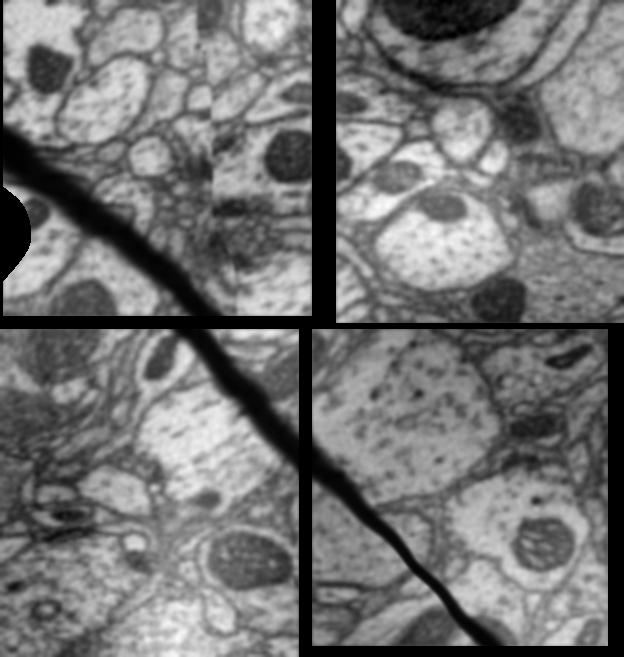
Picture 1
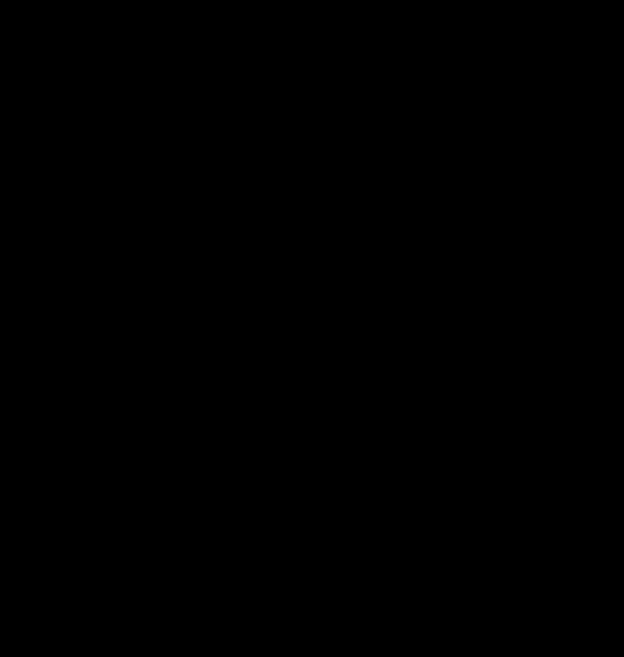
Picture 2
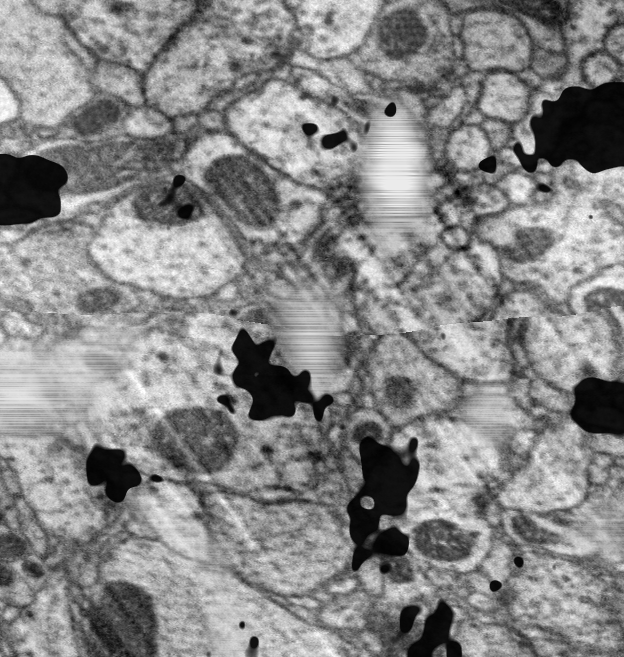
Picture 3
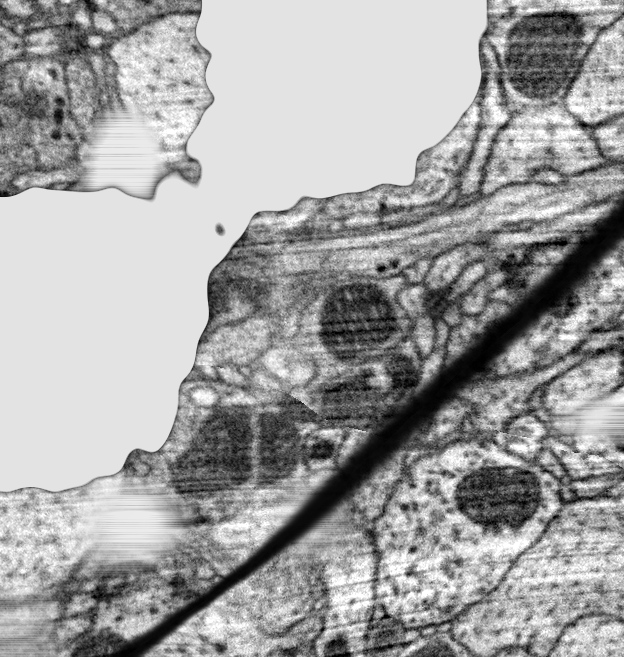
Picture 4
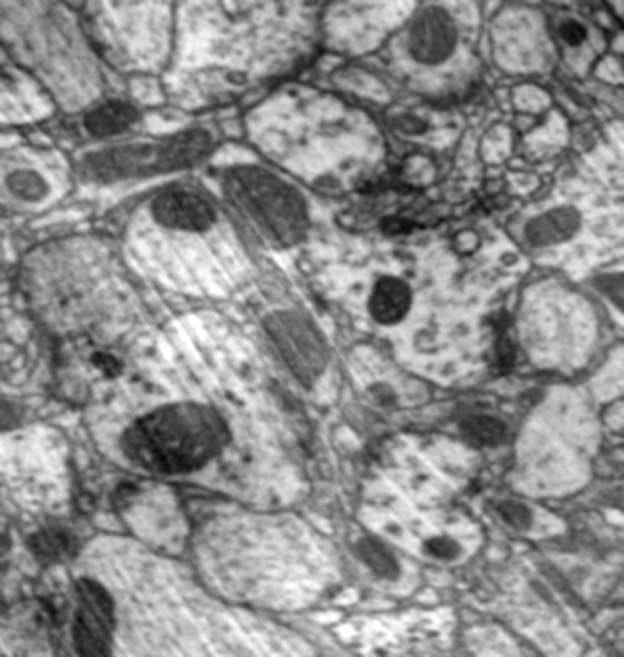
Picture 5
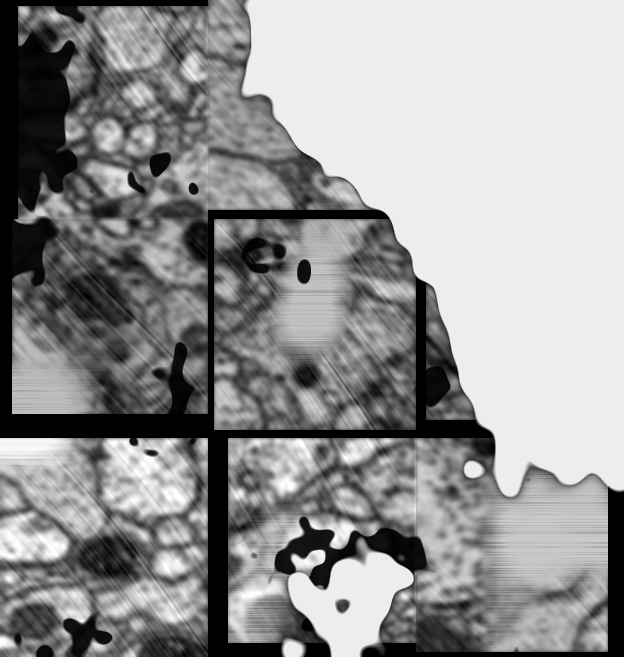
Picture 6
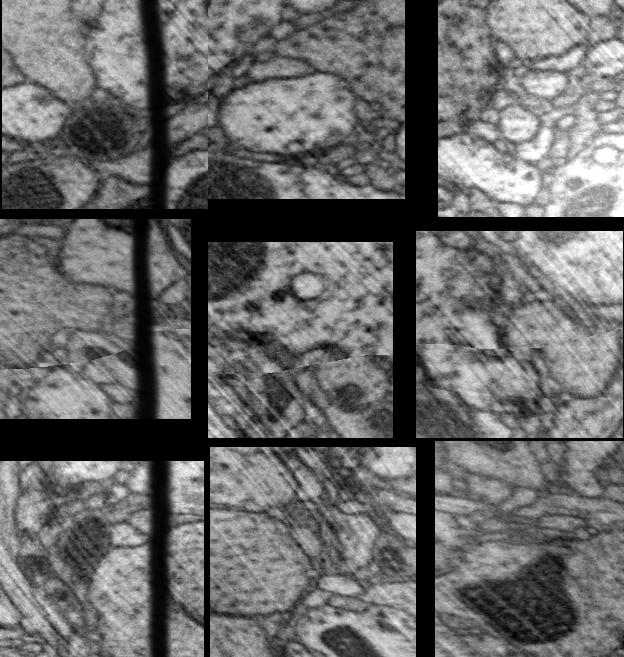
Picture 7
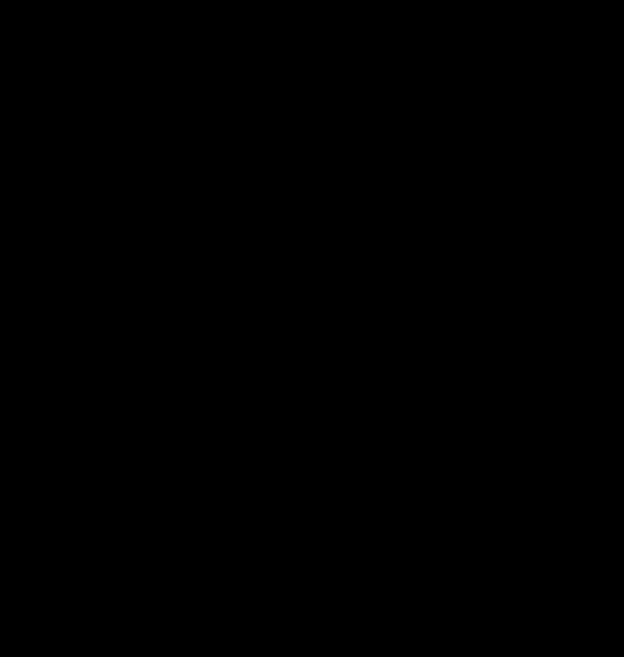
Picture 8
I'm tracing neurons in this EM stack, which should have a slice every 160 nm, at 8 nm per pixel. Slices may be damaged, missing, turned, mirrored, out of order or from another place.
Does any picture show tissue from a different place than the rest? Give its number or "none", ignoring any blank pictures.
4

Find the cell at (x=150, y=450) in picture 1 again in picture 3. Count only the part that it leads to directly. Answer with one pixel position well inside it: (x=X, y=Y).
(x=426, y=491)

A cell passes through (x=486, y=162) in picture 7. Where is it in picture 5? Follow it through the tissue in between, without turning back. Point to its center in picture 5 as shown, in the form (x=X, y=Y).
(x=518, y=185)

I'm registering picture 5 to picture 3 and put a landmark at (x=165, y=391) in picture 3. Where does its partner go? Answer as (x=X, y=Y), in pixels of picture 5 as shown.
(x=160, y=382)

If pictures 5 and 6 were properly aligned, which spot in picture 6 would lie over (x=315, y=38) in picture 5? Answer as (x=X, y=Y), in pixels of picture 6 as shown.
(x=328, y=446)

